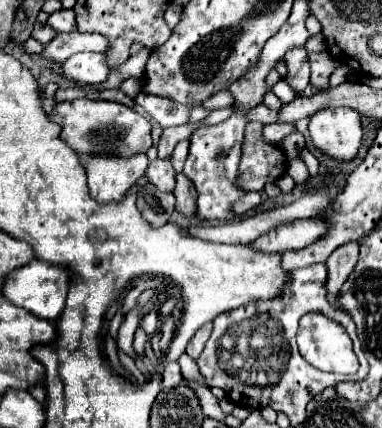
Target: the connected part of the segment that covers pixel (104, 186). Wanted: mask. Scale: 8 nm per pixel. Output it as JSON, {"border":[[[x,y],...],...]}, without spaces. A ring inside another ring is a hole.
{"border":[[[87,154],[83,158],[87,170],[89,192],[97,202],[121,200],[123,194],[143,176],[147,170],[147,156],[133,154],[129,158],[109,154]]]}

